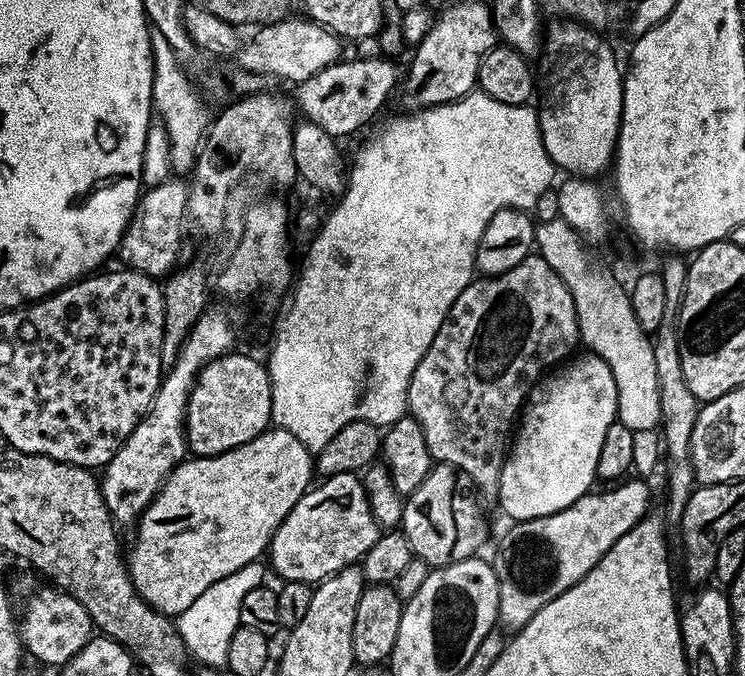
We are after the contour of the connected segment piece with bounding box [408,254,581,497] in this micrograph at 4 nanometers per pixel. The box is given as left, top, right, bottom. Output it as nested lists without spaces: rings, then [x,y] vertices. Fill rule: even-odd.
[[[529,254],[525,260],[518,262],[518,266],[514,266],[497,276],[473,279],[471,284],[464,287],[462,294],[458,294],[454,306],[450,306],[448,317],[442,322],[438,334],[434,334],[434,342],[430,342],[426,354],[422,354],[422,358],[410,378],[410,386],[408,387],[408,412],[418,422],[422,434],[426,438],[426,446],[430,450],[433,461],[442,464],[453,464],[468,477],[469,481],[474,485],[475,491],[481,497],[495,497],[500,490],[500,475],[502,474],[506,449],[509,447],[510,437],[514,432],[514,425],[517,423],[534,385],[553,366],[567,361],[573,355],[571,352],[575,350],[576,344],[579,345],[580,343],[580,323],[576,317],[574,298],[570,294],[570,290],[562,282],[562,278],[558,278],[558,274],[554,274],[552,267],[540,255]]]

